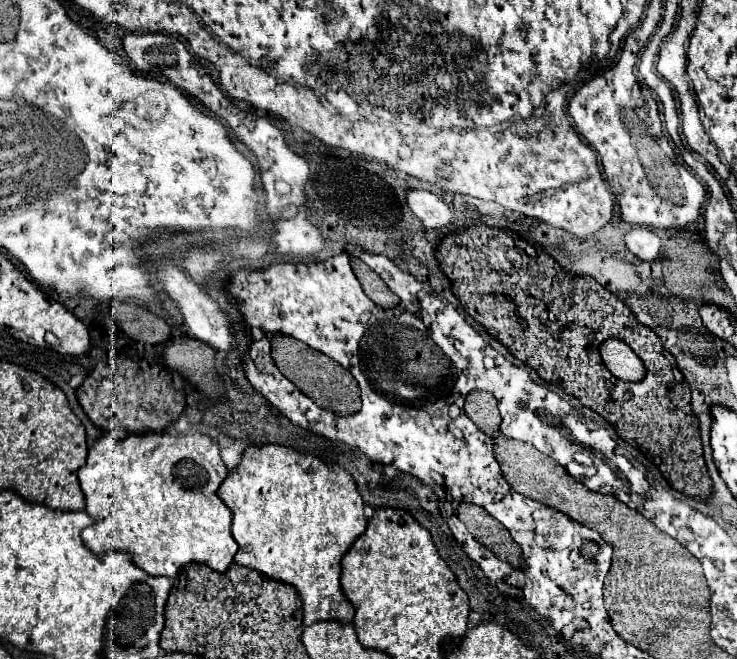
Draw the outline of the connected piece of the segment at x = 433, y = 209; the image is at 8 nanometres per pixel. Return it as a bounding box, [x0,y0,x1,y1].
[405,188,455,228]

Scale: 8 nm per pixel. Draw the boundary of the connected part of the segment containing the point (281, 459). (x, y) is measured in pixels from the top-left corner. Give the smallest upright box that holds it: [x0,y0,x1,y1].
[217,444,367,626]

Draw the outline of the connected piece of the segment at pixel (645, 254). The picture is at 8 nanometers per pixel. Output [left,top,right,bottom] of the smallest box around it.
[625,228,661,262]

